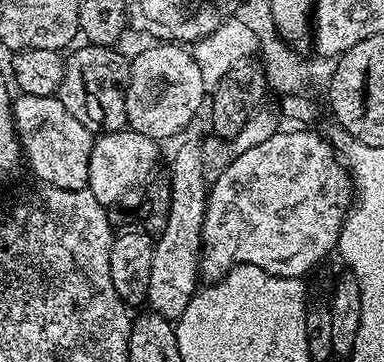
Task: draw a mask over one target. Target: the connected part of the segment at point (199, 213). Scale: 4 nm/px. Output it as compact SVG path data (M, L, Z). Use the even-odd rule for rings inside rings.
M184 138L179 148L175 151L175 160L171 163L171 204L169 205L169 221L165 229L154 240L153 269L149 272L149 293L147 303L150 310L158 315L164 315L169 321L178 321L185 313L191 299L196 298L197 286L195 281L200 280L199 261L203 245L203 222L205 221L205 209L207 208L207 193L209 190L209 175L207 179L207 167L205 162L204 144L195 139Z

